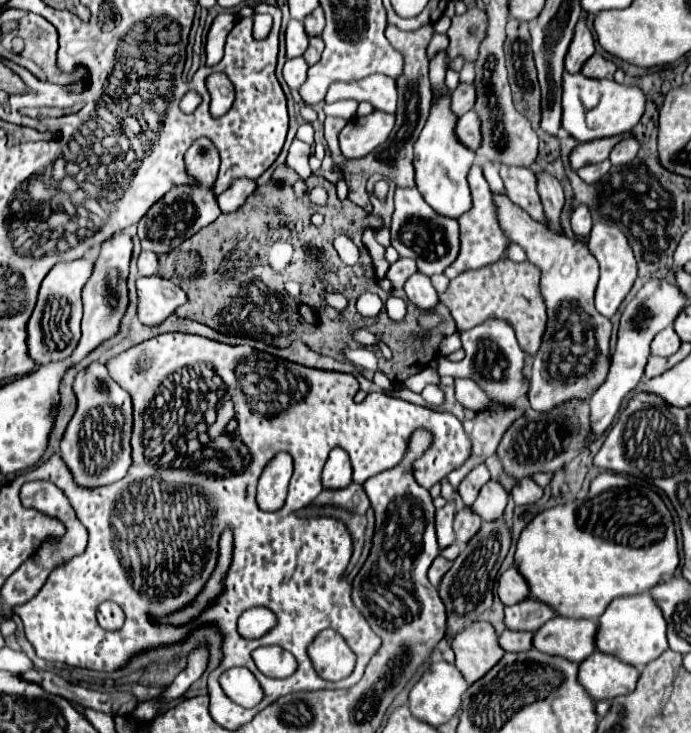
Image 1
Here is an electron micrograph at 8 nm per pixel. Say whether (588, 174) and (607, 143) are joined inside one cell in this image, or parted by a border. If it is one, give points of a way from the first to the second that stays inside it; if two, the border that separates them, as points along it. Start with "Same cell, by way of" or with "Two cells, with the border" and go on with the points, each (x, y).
Two cells, with the border (577, 171), (580, 168), (583, 168), (584, 166), (590, 164), (599, 164), (600, 162), (604, 162), (604, 160), (609, 159)

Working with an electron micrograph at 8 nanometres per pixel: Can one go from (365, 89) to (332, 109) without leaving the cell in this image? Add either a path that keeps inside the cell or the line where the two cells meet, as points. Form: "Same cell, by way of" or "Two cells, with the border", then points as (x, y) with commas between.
Two cells, with the border (326, 103), (337, 102), (345, 99), (354, 99), (357, 100), (359, 103)

